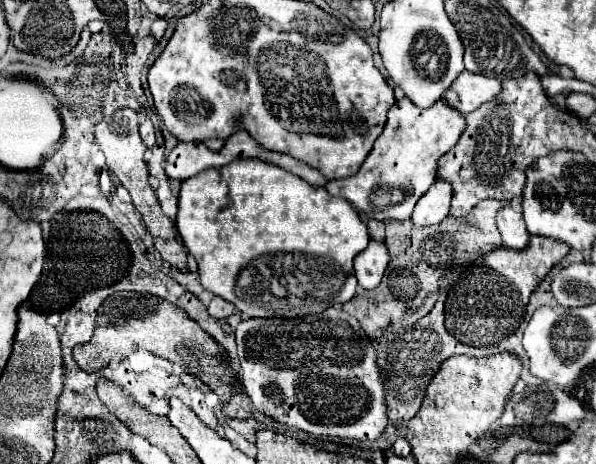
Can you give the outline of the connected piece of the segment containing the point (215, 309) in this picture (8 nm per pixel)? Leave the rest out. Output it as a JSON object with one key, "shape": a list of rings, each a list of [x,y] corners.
{"shape":[[[214,297],[214,299],[210,301],[210,305],[208,305],[208,313],[210,313],[214,319],[226,319],[226,317],[234,315],[236,309],[234,309],[234,305],[230,305],[228,301],[224,301],[222,297]]]}

